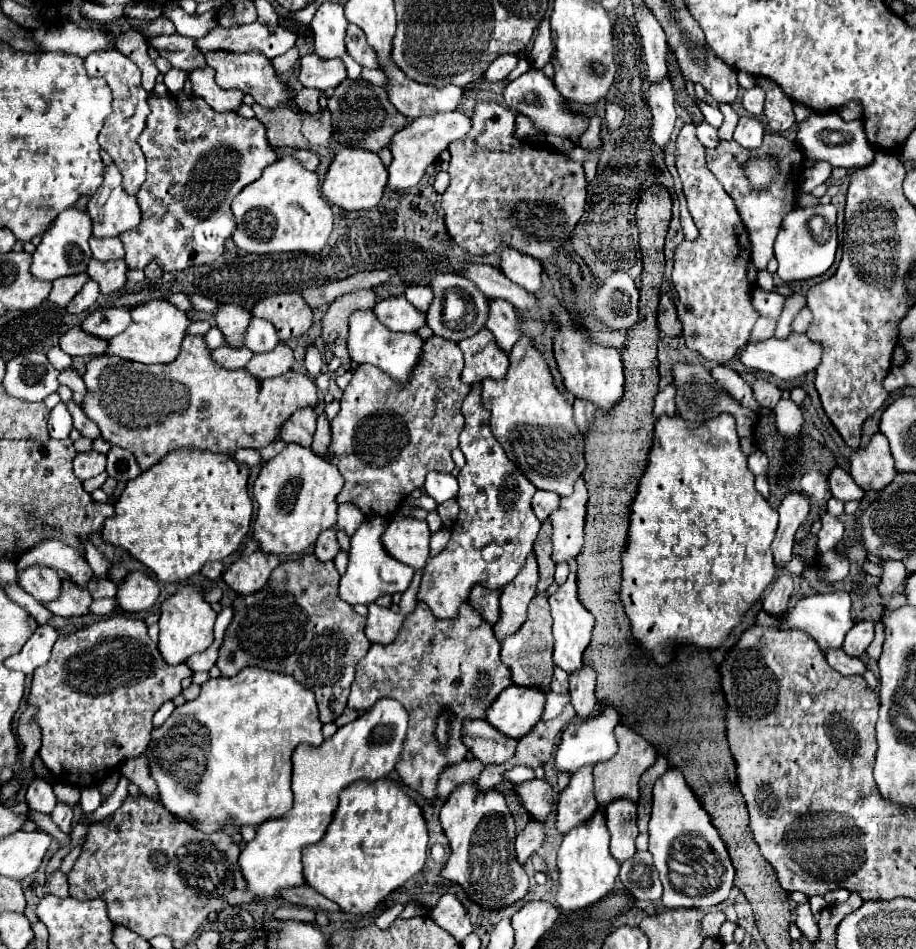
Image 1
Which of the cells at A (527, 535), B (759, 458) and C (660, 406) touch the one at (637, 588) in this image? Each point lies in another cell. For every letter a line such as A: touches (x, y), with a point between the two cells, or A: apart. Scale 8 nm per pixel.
A: apart
B: touches (748, 467)
C: touches (666, 416)

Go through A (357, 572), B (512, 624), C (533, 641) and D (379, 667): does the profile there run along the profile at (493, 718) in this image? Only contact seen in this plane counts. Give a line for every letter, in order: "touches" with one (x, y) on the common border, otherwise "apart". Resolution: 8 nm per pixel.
A: apart
B: apart
C: touches (529, 687)
D: touches (493, 700)

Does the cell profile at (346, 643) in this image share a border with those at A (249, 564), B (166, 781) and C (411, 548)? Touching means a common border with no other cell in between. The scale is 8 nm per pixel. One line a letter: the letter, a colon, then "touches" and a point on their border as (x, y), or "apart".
A: touches (265, 585)
B: touches (289, 676)
C: apart

